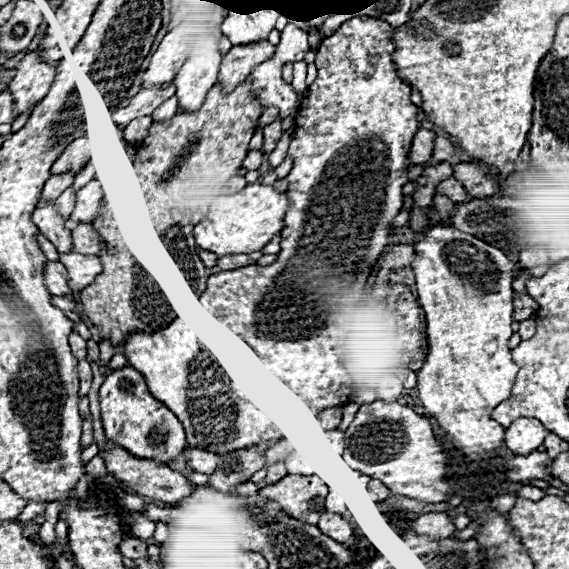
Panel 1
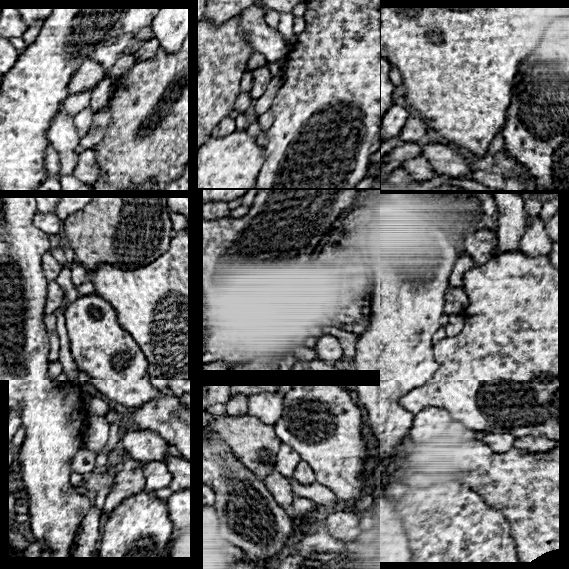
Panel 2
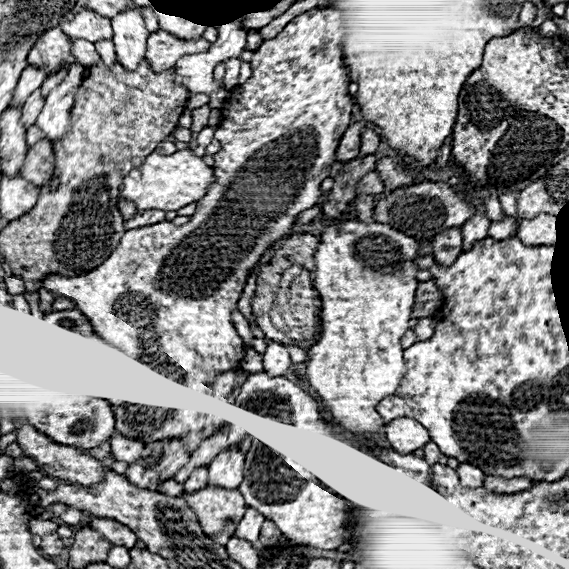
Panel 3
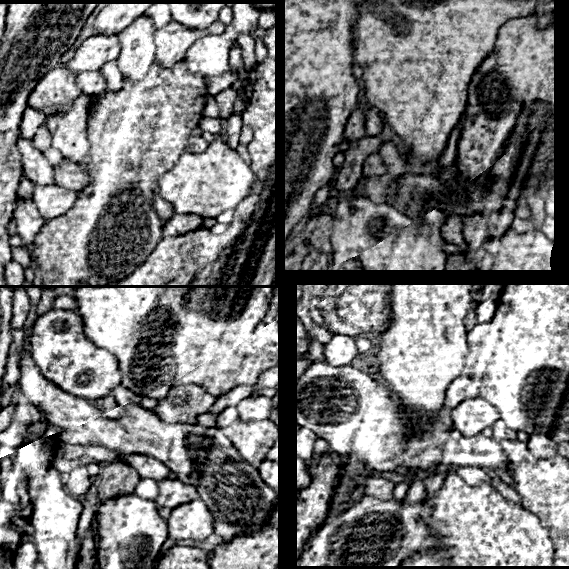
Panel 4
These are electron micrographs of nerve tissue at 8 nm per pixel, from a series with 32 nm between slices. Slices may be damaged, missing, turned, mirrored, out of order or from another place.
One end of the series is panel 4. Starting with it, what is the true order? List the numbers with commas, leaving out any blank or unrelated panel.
4, 3, 1, 2

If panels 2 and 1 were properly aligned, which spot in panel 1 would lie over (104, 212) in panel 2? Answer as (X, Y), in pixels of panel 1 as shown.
(115, 278)

